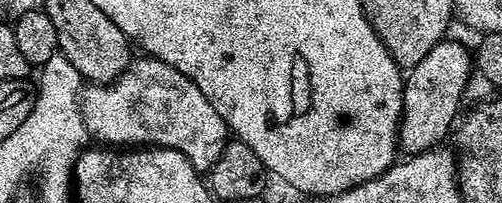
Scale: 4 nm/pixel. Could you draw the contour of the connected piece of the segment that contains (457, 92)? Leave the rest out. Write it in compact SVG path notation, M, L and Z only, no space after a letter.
M448 37L434 45L434 49L430 49L430 53L426 53L426 57L422 57L422 61L418 61L418 65L407 72L404 81L404 112L400 118L398 136L399 150L405 156L420 155L424 151L439 148L447 135L449 138L450 128L461 114L464 90L473 70L474 59L469 49L467 51L462 44Z

